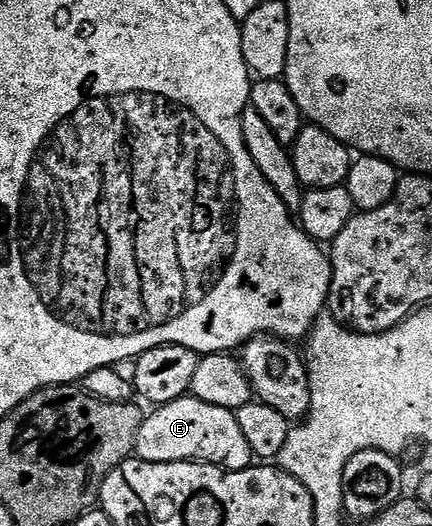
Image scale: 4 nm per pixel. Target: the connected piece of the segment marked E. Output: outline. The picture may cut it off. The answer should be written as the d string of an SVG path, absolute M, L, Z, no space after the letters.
M192 394L154 407L152 411L146 415L143 426L139 426L136 459L160 464L191 460L226 468L229 472L238 472L254 463L251 446L247 446L247 438L243 438L243 430L239 430L236 411L211 406L211 402L203 402Z

